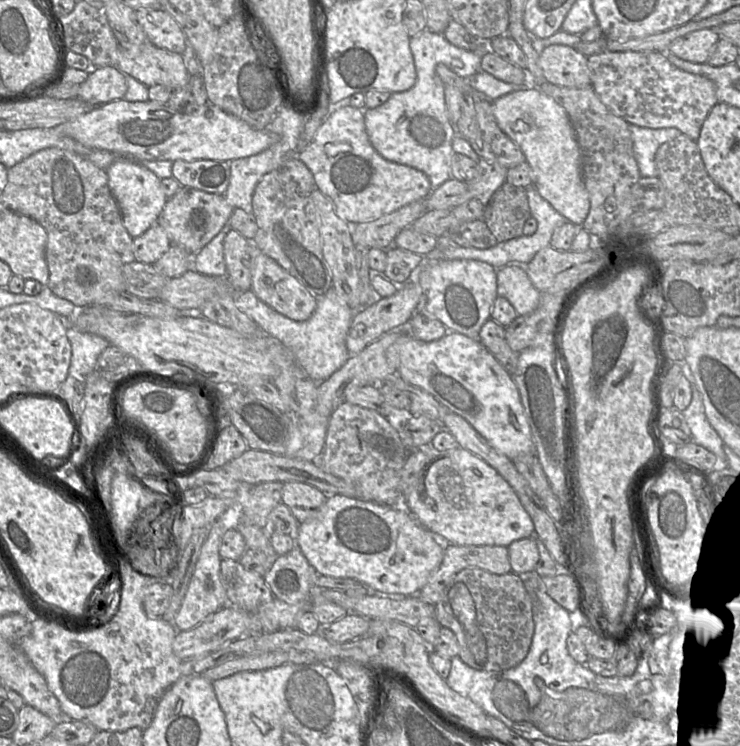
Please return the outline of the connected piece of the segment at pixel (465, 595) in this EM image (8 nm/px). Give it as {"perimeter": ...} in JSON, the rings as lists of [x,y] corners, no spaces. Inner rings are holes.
{"perimeter":[[[465,568],[450,578],[435,607],[435,619],[450,629],[457,638],[459,658],[466,665],[482,671],[503,671],[520,664],[527,656],[533,634],[533,603],[523,577],[510,572],[497,575],[480,568]]]}

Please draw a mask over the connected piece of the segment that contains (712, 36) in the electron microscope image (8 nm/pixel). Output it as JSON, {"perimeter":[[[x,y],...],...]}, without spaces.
{"perimeter":[[[702,29],[675,39],[666,52],[692,63],[706,63],[719,40],[717,29]]]}

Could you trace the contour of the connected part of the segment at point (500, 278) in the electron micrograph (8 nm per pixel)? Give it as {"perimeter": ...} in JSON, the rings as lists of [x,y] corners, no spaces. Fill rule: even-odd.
{"perimeter":[[[511,265],[497,269],[497,294],[506,298],[520,316],[533,312],[541,299],[526,271]]]}

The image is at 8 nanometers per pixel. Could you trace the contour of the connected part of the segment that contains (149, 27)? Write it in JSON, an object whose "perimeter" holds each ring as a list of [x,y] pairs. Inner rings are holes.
{"perimeter":[[[139,8],[135,13],[148,40],[154,46],[179,54],[185,51],[186,36],[168,12],[163,9]]]}

